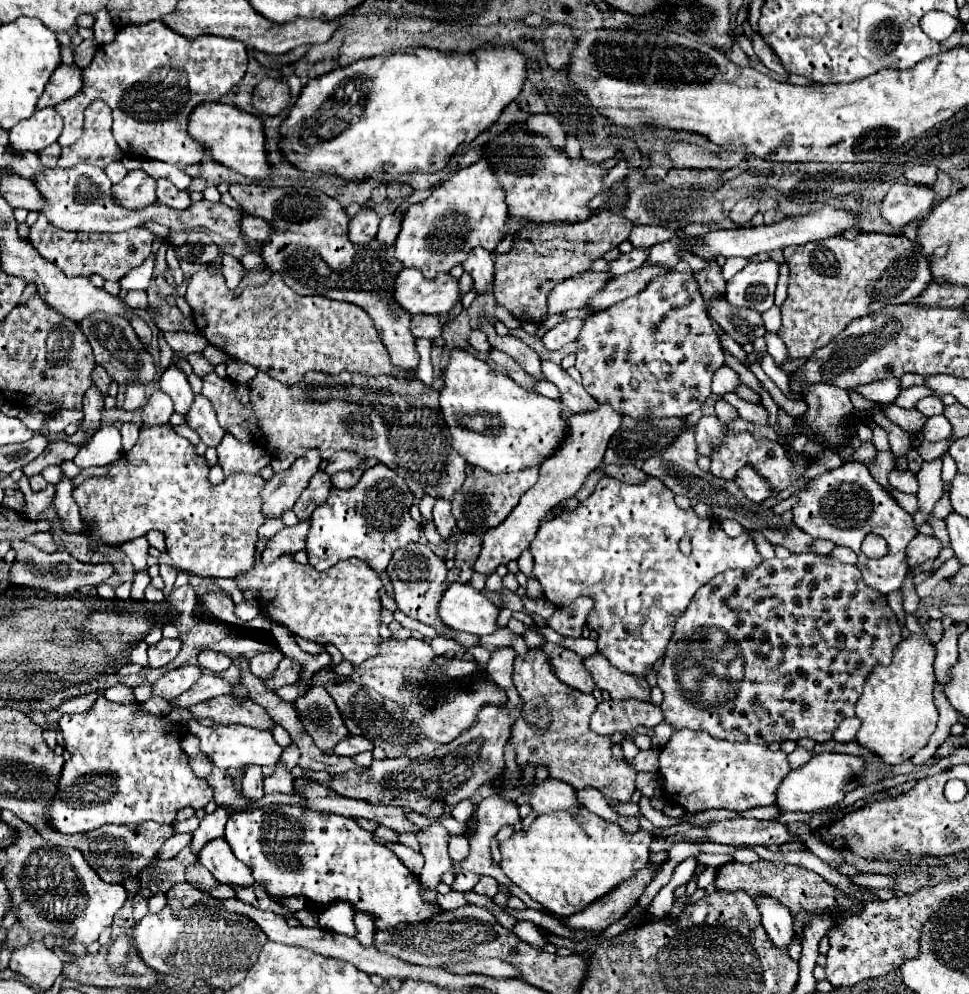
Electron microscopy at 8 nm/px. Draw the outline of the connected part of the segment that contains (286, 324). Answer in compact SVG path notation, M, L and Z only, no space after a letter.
M200 270L190 278L186 300L192 308L198 332L206 336L210 344L222 348L236 360L248 362L254 368L268 372L282 384L296 384L304 378L306 372L312 370L328 374L336 374L342 370L364 374L392 374L388 350L382 344L372 318L362 308L328 300L324 296L298 296L276 274L272 274L272 278L264 286L246 286L240 296L234 296L234 292L226 288L226 280L220 272L214 274L210 270Z

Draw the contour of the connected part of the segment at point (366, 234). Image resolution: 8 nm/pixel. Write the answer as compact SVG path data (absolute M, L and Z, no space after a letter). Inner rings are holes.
M364 206L352 220L350 220L350 226L348 226L348 238L352 244L358 244L358 246L364 246L368 244L370 240L374 240L376 232L378 232L378 214Z

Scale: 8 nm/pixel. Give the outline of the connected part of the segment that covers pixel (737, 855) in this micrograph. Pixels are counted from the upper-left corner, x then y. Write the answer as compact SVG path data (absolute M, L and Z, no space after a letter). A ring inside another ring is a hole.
M749 847L738 848L731 856L733 857L733 860L745 864L756 862L761 859L758 854Z

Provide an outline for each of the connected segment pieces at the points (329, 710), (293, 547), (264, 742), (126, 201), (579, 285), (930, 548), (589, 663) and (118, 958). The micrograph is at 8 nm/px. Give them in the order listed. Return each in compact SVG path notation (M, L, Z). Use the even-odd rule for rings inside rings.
M312 686L304 696L298 696L294 700L294 708L304 724L304 730L322 752L334 748L340 740L350 736L336 702L324 686Z
M298 522L296 526L286 526L284 530L280 530L274 538L266 542L266 548L262 552L262 562L272 564L276 558L284 554L296 554L298 550L304 550L308 528L310 528L308 522Z
M197 720L188 722L189 732L196 734L200 740L200 752L208 756L208 760L222 768L222 770L230 770L230 768L246 768L250 765L260 766L276 766L282 748L274 742L270 732L260 732L256 728L248 728L248 726L228 726L228 728L216 728L216 726L205 727L198 723Z
M132 170L118 184L112 184L114 202L124 208L146 208L156 202L156 180L142 170Z
M580 272L558 284L548 294L548 314L562 314L572 308L582 308L584 300L606 284L604 272Z
M916 534L916 538L912 538L912 542L906 548L906 562L910 566L924 564L928 560L934 560L938 554L940 554L940 540L936 536Z
M598 652L592 654L590 658L584 658L584 666L592 674L594 684L600 690L608 690L612 700L634 698L650 702L652 688L648 686L646 680L636 680L636 676L628 676L626 672L612 668L612 664L608 664L608 660L604 660L604 656L600 656Z
M122 934L120 938L114 940L114 944L108 950L108 962L112 968L118 968L122 964L126 964L128 960L128 950L130 950L130 940Z

